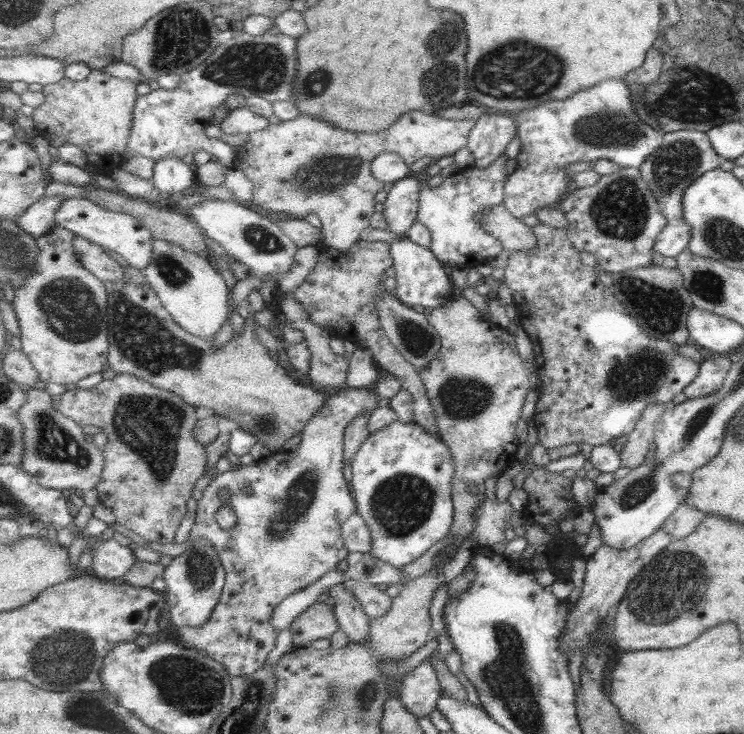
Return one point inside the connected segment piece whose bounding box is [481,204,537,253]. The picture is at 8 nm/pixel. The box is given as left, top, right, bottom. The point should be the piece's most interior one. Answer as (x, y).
(515, 236)

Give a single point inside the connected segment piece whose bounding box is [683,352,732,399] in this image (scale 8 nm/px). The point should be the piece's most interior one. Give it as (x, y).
(713, 369)

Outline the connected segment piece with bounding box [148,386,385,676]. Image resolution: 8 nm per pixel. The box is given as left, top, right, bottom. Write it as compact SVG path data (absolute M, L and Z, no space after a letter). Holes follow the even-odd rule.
M376 386L372 388L348 388L340 390L328 400L328 404L310 421L302 434L300 454L294 460L286 460L286 470L276 470L274 460L268 464L270 470L266 474L266 464L258 461L256 464L244 465L242 468L223 472L217 475L203 492L204 496L198 501L196 511L197 522L185 543L176 541L170 544L149 542L149 547L160 554L169 554L176 558L190 551L196 541L210 541L221 554L221 561L227 570L227 585L212 622L206 626L184 626L178 630L186 647L198 649L225 665L232 676L252 675L262 670L270 655L276 650L280 632L274 628L272 617L274 611L292 594L302 591L329 572L336 570L345 561L351 550L346 546L343 526L353 514L357 513L357 499L348 478L344 476L344 450L346 450L346 431L354 419L367 412L376 410L385 401L377 394ZM250 486L253 493L249 495L245 487ZM228 489L232 491L231 498L222 500L218 492ZM231 504L236 509L239 519L232 532L227 532L216 521L219 510Z

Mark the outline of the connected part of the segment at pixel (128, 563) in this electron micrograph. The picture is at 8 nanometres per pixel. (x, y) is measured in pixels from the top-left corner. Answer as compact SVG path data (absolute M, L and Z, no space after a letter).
M100 536L92 537L86 548L93 548L94 563L90 573L106 580L122 581L137 563L134 550L116 536L108 541L100 541Z

